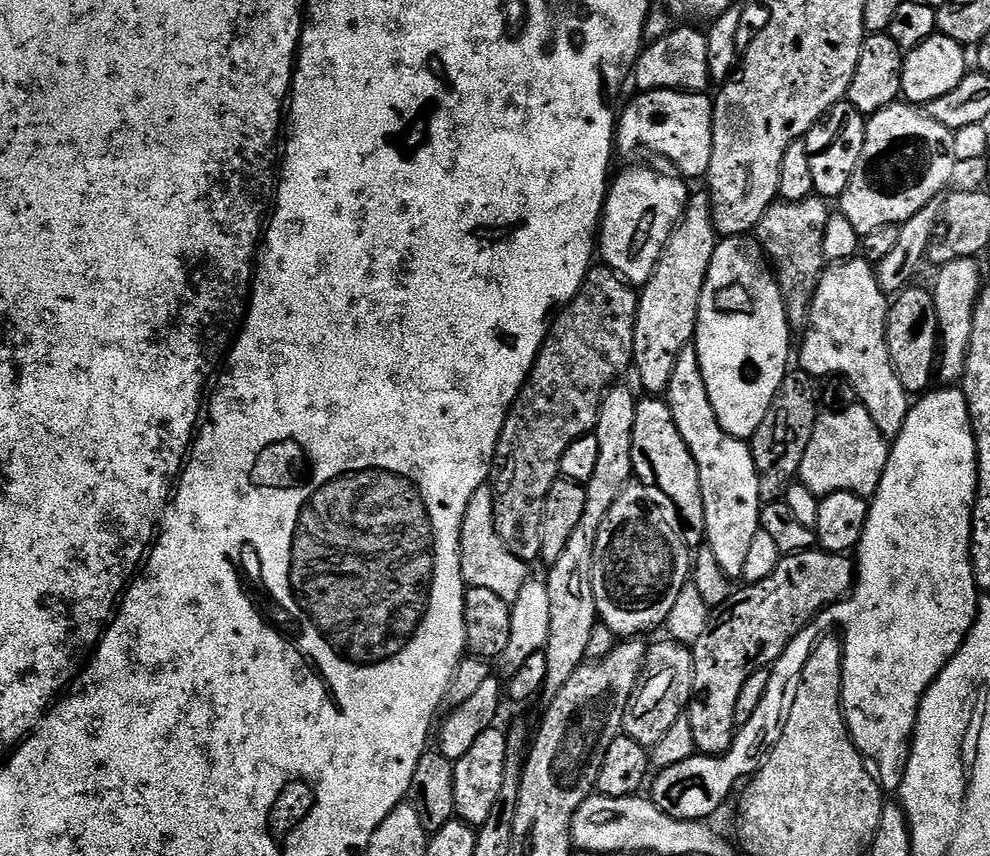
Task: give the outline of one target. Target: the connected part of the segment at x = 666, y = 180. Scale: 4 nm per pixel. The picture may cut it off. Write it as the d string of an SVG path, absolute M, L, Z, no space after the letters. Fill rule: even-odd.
M628 168L620 177L611 181L608 194L604 198L604 215L598 229L598 252L604 255L603 263L623 276L629 284L642 286L651 278L660 261L666 242L672 237L676 223L682 218L684 207L688 204L690 188L679 175L667 176L664 172L655 172L652 168Z

